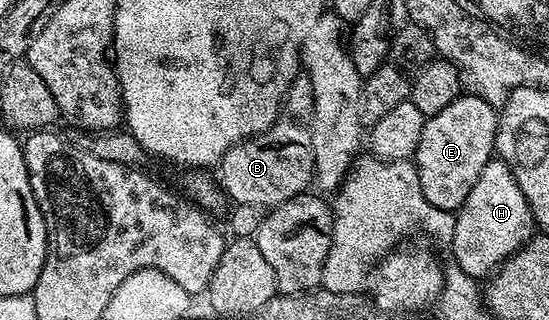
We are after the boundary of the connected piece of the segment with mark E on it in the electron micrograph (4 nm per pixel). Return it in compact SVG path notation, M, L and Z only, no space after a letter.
M459 94L452 105L427 118L412 162L418 168L420 189L431 207L454 213L464 205L464 197L472 193L484 165L495 158L497 132L498 111L479 95Z

